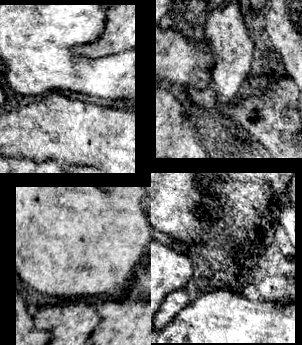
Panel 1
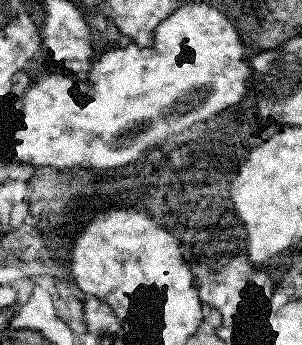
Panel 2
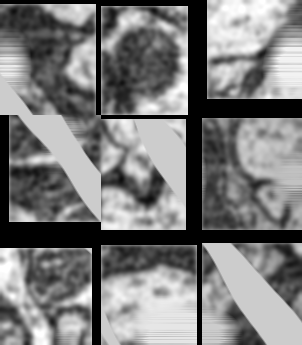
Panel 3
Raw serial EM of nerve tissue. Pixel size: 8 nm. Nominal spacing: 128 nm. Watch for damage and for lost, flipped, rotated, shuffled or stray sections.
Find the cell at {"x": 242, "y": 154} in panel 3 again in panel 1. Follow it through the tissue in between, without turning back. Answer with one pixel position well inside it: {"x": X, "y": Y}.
{"x": 138, "y": 330}

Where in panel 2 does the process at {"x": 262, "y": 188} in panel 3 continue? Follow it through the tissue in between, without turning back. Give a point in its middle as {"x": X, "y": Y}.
{"x": 99, "y": 318}

